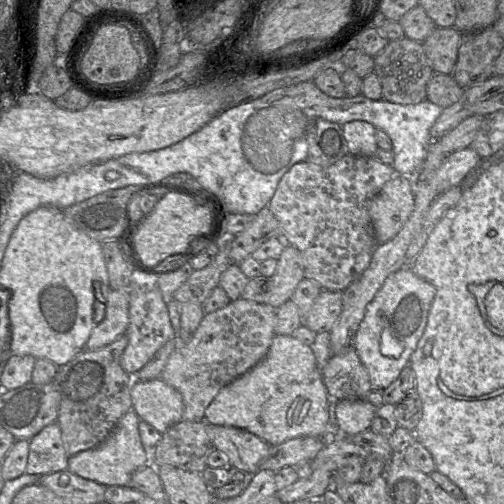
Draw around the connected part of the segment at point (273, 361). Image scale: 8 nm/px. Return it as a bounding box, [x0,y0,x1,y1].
[204,335,331,446]

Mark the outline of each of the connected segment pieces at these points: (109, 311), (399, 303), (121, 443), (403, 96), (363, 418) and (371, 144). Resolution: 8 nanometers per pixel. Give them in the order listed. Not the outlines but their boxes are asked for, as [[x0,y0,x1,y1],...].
[[85,283,130,350],[355,266,435,389],[68,409,150,486],[374,37,434,105],[336,399,377,437],[342,120,378,157]]

